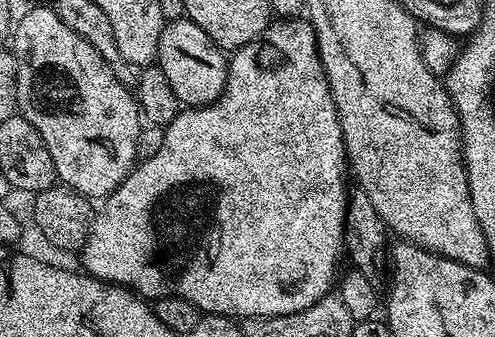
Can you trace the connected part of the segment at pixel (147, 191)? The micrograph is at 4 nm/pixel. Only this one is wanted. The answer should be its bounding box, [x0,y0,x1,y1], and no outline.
[82,19,350,319]

